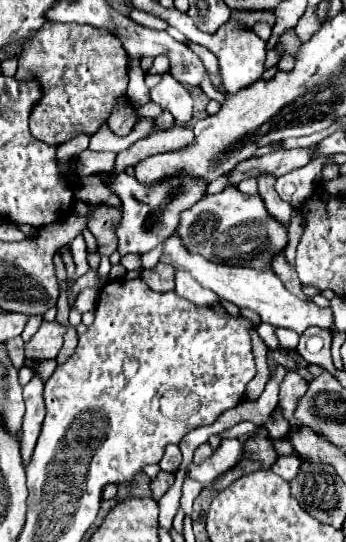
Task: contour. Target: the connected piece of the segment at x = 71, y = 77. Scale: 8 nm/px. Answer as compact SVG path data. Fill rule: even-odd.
M46 23L34 37L24 41L16 79L36 79L40 83L44 95L32 107L30 133L40 141L58 147L76 135L94 135L108 121L116 103L126 99L128 53L120 39L104 27Z

